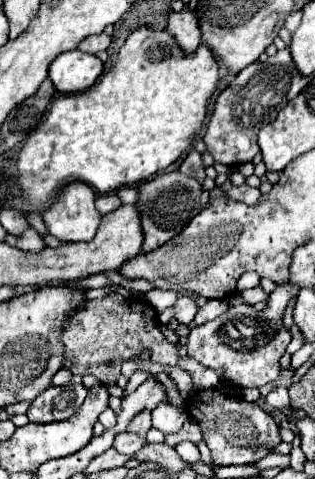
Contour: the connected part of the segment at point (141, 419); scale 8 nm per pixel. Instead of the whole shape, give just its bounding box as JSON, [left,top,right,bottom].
[128,411,152,439]

